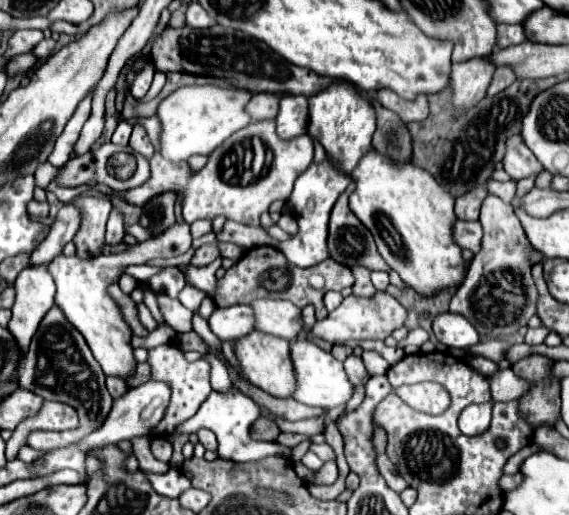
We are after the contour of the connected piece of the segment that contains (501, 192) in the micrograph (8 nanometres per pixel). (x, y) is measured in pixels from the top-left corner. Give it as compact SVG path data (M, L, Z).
M490 180L486 184L488 192L494 192L494 196L498 196L500 200L506 200L506 204L512 202L514 194L516 194L516 182L510 180L510 182L496 182L496 180Z

